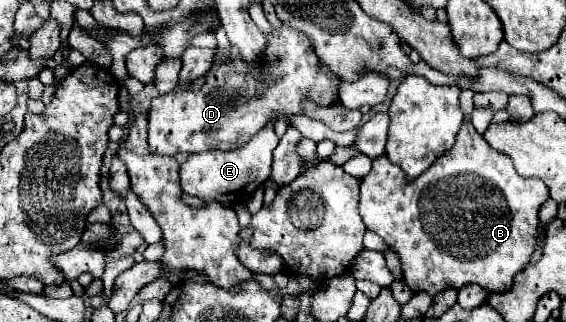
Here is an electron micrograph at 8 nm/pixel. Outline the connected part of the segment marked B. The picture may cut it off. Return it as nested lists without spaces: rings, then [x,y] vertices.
[[[464,121],[462,127],[460,127],[460,131],[458,131],[456,145],[454,145],[452,149],[448,149],[446,153],[442,153],[442,155],[432,163],[432,167],[430,167],[428,171],[424,171],[424,173],[422,173],[418,179],[414,179],[412,183],[406,183],[402,169],[400,169],[398,165],[390,163],[386,155],[376,157],[376,159],[372,161],[370,173],[368,173],[368,175],[362,179],[362,183],[360,183],[360,217],[362,217],[364,225],[366,225],[370,231],[374,231],[376,235],[380,235],[380,237],[400,255],[402,271],[404,271],[404,283],[406,283],[414,293],[426,291],[430,297],[434,297],[434,295],[438,295],[440,291],[446,291],[446,289],[462,289],[462,287],[468,285],[468,283],[476,283],[476,285],[480,285],[482,289],[492,291],[492,293],[504,293],[504,291],[510,289],[514,275],[520,273],[520,271],[528,265],[528,261],[530,261],[530,257],[532,257],[532,253],[534,253],[534,243],[536,243],[536,233],[538,233],[538,209],[542,207],[542,203],[544,203],[548,197],[550,197],[550,195],[548,195],[548,187],[544,185],[544,181],[540,181],[540,179],[526,179],[526,177],[518,175],[516,169],[514,169],[514,165],[512,165],[512,161],[510,161],[510,157],[504,155],[504,153],[500,153],[500,151],[496,151],[496,149],[492,149],[492,147],[484,141],[484,137],[482,137],[480,133],[476,133],[476,129],[472,127],[472,123],[470,123],[470,121]]]

